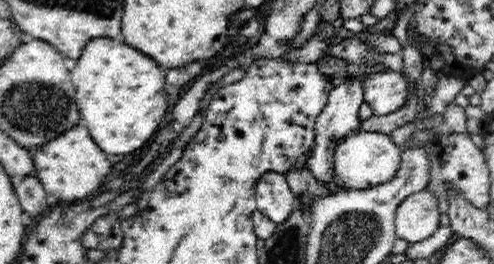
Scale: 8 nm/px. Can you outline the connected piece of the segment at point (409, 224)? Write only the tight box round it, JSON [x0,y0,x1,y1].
[395,188,440,245]

